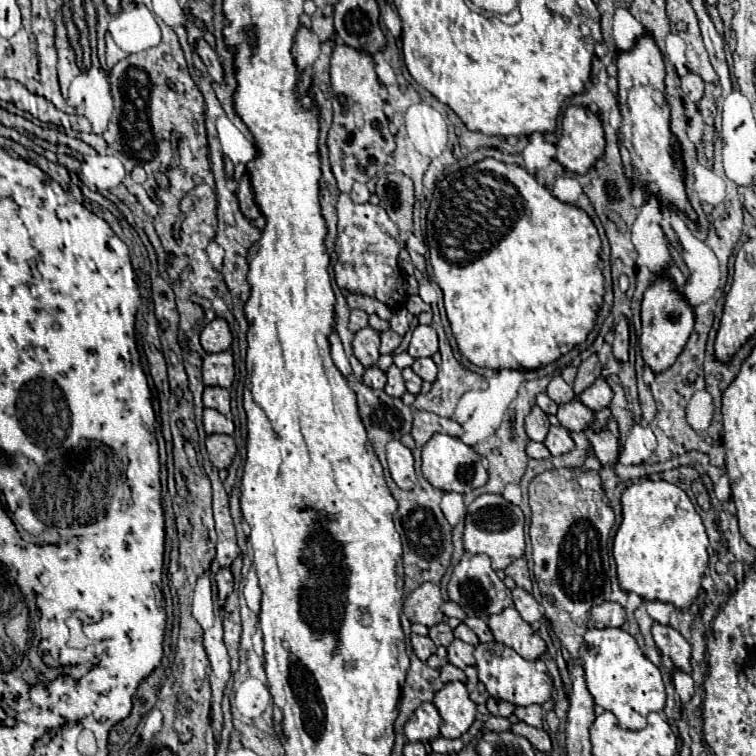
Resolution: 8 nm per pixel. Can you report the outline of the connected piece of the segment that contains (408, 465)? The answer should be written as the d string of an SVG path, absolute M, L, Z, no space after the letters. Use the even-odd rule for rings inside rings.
M389 441L387 443L387 463L389 463L389 471L397 487L405 491L415 487L417 475L413 469L413 455L405 445L401 445L399 441Z

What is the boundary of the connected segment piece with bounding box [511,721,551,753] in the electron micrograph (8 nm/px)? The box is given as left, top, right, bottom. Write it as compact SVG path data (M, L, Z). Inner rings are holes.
M519 721L517 725L511 727L511 731L513 731L515 735L525 737L525 739L533 745L533 749L543 751L543 753L551 753L551 741L549 741L549 735L545 733L545 729L535 729L535 727L523 725L523 723Z

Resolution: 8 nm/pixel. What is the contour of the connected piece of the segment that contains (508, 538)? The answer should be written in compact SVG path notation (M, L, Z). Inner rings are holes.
M479 495L469 507L467 507L467 517L465 517L465 551L471 555L485 553L491 557L491 567L505 569L511 565L515 559L523 557L525 553L525 533L523 533L523 511L509 501L505 501L501 495Z

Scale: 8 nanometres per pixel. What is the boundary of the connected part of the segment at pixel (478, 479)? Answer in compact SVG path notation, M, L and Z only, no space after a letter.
M435 433L435 437L431 437L427 445L423 445L421 473L433 487L441 491L455 491L455 493L471 493L473 489L485 485L489 479L483 457L473 447L465 445L461 439L447 437L443 433Z

